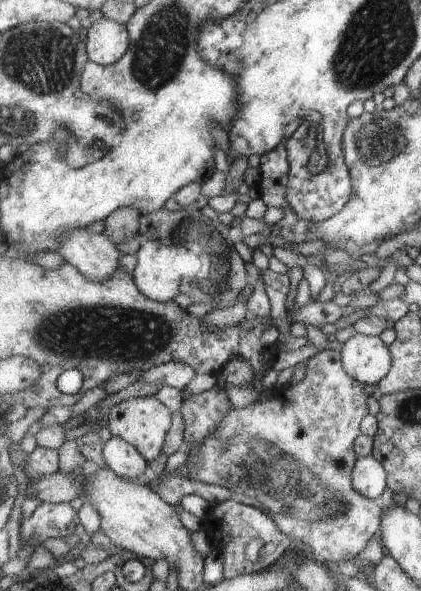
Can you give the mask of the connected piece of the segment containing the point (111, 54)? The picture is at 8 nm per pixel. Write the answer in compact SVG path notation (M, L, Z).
M104 16L88 29L85 43L90 60L108 66L122 59L129 51L131 38L125 24Z

